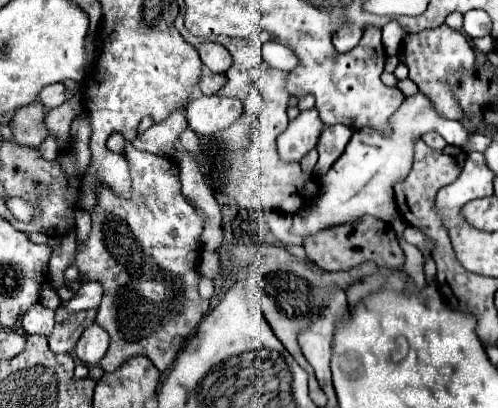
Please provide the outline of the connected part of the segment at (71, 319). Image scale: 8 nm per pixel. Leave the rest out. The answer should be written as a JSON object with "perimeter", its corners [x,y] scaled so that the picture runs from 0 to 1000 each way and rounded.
{"perimeter":[[[112,760],[112,794],[108,809],[96,828],[100,838],[100,858],[112,868],[124,863],[145,863],[157,828],[165,824],[165,814],[189,794],[189,775],[193,760],[173,760],[173,765],[153,765],[153,770],[137,770],[133,760]]]}

